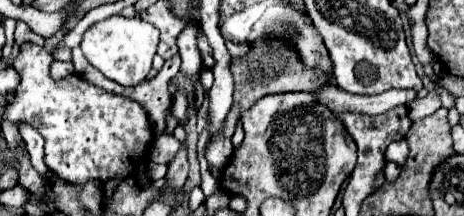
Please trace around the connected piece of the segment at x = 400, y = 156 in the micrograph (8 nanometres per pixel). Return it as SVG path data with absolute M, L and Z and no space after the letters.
M398 140L398 142L392 142L392 144L388 146L386 158L388 158L390 162L396 162L396 164L402 166L402 164L406 162L406 158L408 158L408 152L410 152L408 142L406 142L406 140Z

